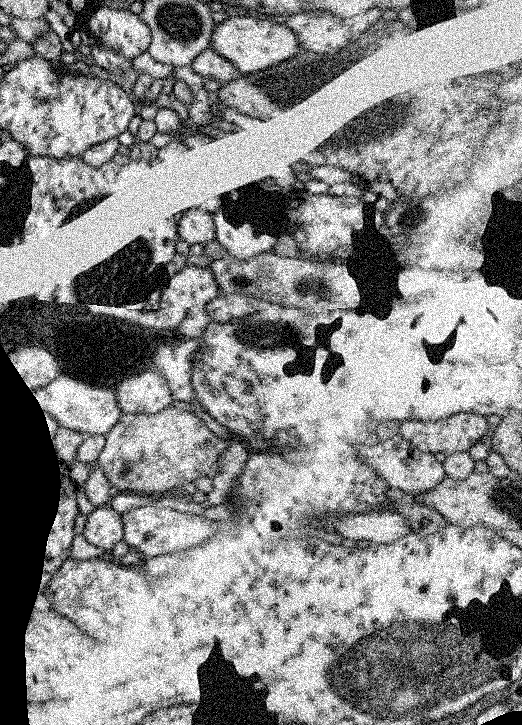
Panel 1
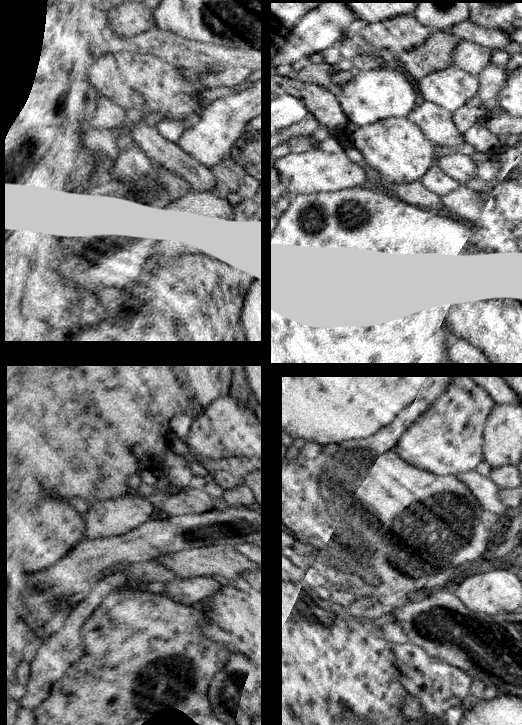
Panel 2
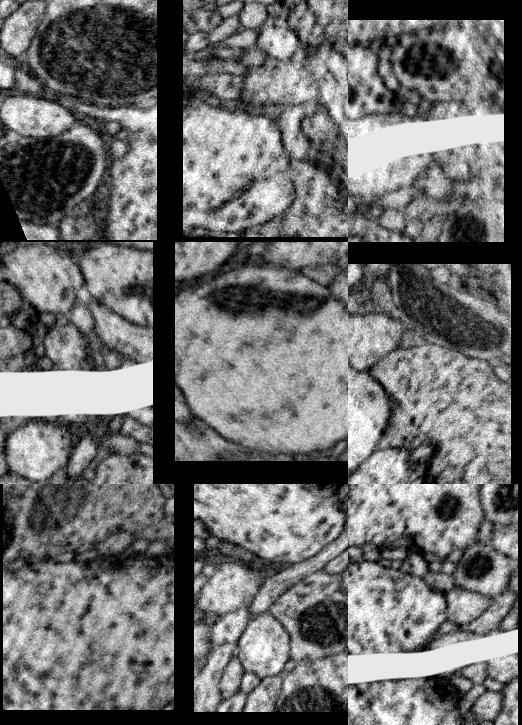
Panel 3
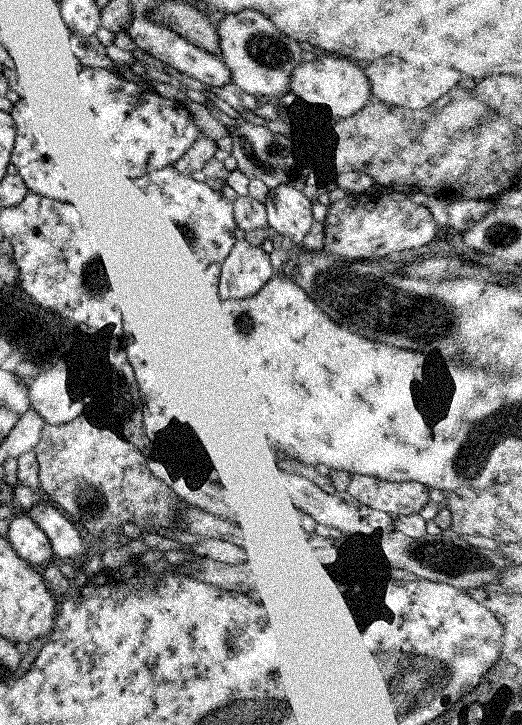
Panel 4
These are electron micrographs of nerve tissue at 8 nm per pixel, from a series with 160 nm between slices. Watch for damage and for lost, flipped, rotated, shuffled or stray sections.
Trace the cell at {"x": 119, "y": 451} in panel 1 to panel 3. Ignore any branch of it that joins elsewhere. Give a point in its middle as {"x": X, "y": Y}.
{"x": 124, "y": 39}

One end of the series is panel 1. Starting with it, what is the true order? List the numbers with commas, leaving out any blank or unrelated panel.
1, 4, 3, 2

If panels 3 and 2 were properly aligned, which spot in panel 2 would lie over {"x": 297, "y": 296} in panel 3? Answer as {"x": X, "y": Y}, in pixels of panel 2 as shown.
{"x": 312, "y": 215}

